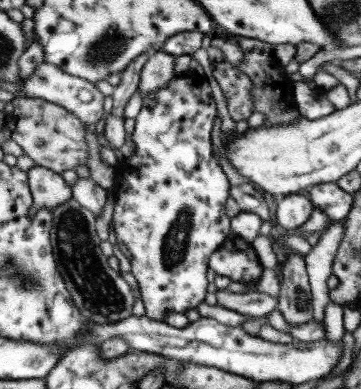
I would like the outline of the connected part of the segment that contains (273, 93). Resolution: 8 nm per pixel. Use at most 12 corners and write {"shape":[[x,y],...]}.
{"shape":[[241,38],[244,61],[234,66],[252,80],[253,113],[262,127],[302,117],[294,81],[273,46]]}

